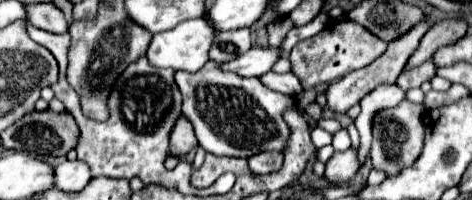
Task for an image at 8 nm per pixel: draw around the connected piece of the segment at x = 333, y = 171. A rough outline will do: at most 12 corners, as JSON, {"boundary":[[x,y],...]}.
{"boundary":[[353,149],[335,153],[327,161],[325,179],[347,183],[359,171]]}

